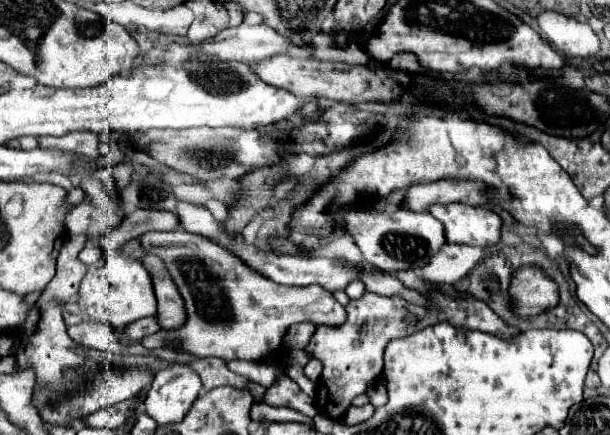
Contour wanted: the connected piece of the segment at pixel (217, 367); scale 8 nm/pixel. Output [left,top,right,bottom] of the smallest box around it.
[187,357,251,391]

